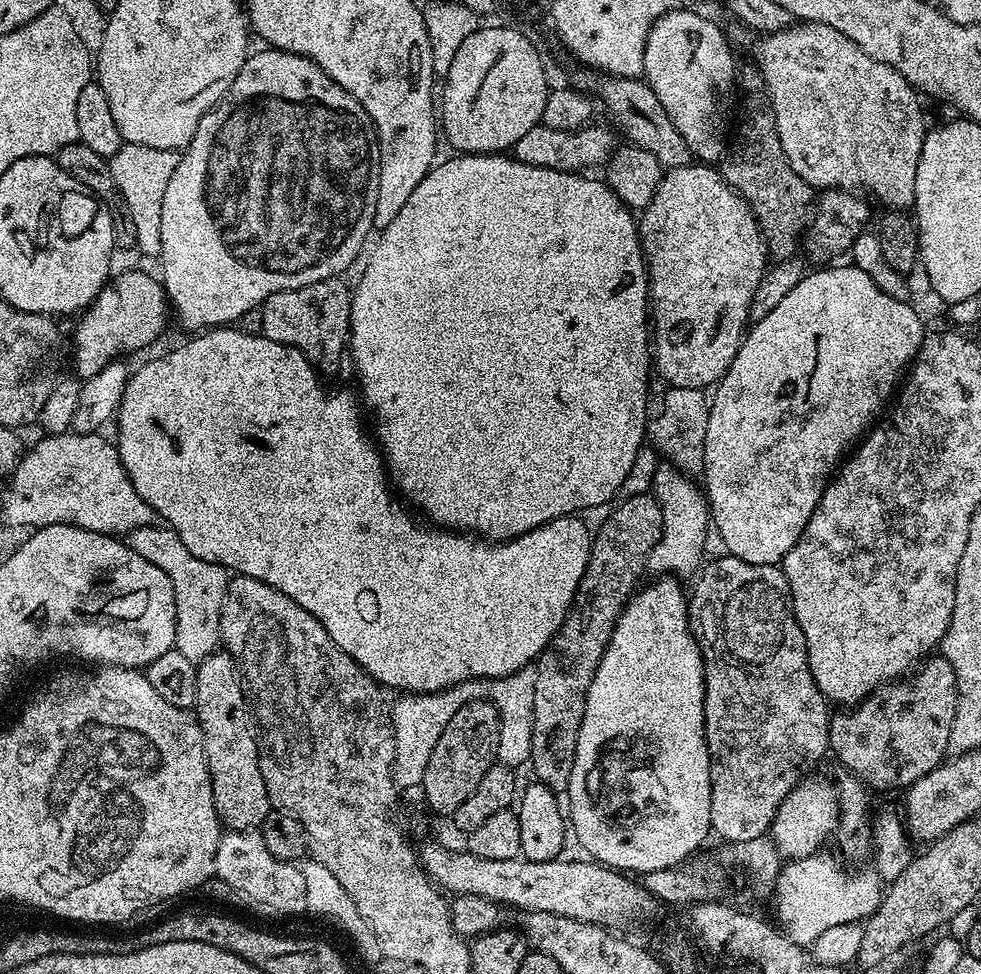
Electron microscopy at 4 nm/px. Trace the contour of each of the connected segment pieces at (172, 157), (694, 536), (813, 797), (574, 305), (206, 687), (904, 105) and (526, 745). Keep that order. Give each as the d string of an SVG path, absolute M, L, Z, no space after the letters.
M121 143L118 154L108 160L110 174L114 174L114 182L122 194L128 207L130 218L134 222L136 235L135 247L140 248L144 256L159 257L162 250L162 198L166 194L166 186L180 161L180 152L158 150L154 146Z
M660 462L652 472L652 488L650 494L662 506L662 534L648 555L649 573L671 574L677 578L685 578L701 567L700 559L704 556L704 547L710 536L710 513L705 493L701 485L693 477L680 472L670 463Z
M811 776L801 779L790 794L786 794L782 806L778 806L778 814L774 814L770 838L785 861L817 855L838 827L840 802L837 789L831 788L822 777Z
M456 154L453 160L441 159L429 172L414 194L410 194L406 206L398 213L398 218L390 222L379 233L380 241L372 248L364 269L360 272L360 281L352 288L352 305L350 306L350 326L348 327L348 348L350 360L356 363L356 376L360 379L360 392L362 404L365 409L372 411L376 419L375 439L383 453L382 459L386 465L386 471L391 483L398 489L399 495L413 509L421 508L427 519L433 525L445 530L463 530L468 534L475 534L488 542L514 541L517 536L524 535L528 531L534 531L554 519L573 514L584 514L587 508L596 508L604 504L624 484L624 479L632 472L632 467L638 464L637 454L640 448L646 444L646 425L650 420L648 412L648 372L653 371L652 353L650 351L650 297L648 294L648 265L644 263L644 251L640 248L640 233L638 220L633 209L627 208L612 193L603 179L591 180L591 175L580 172L555 172L549 168L538 166L526 166L526 162L518 162L508 154Z
M217 650L196 664L196 677L198 690L194 715L202 730L202 742L212 779L214 806L221 825L233 832L259 829L273 807L268 801L266 782L262 778L252 713L248 710L236 663L227 651Z
M796 22L777 32L761 35L758 40L760 41L756 44L757 58L755 57L755 59L758 61L758 67L764 79L768 99L772 101L772 109L776 115L776 129L778 130L778 138L782 142L782 150L786 154L794 174L798 174L798 178L802 178L813 190L827 190L829 188L863 190L869 197L877 196L885 204L883 206L885 209L911 209L916 202L914 182L918 178L918 158L922 154L922 142L926 131L924 112L920 109L921 97L916 89L906 82L906 78L902 78L902 74L898 74L890 66L870 58L870 54L866 54L866 50L862 50L862 46L858 46L858 42L850 42L850 38L846 38L846 34L842 34L842 30L834 30L834 26Z
M529 666L518 670L513 676L503 676L500 680L463 680L462 683L452 688L444 688L441 692L401 695L400 701L393 703L390 708L396 739L392 777L397 789L412 788L415 784L416 787L423 785L426 762L430 762L430 750L434 750L434 742L438 742L446 722L450 722L456 711L471 700L488 700L500 712L497 761L513 770L519 769L519 764L527 765L532 755L535 681L535 667Z

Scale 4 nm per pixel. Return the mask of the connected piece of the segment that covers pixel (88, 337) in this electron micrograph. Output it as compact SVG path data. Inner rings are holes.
M124 272L120 277L109 279L95 300L84 309L76 324L76 349L72 352L72 360L76 363L75 375L87 378L98 374L106 365L117 359L120 352L136 352L147 344L152 344L164 332L168 320L170 324L170 305L164 295L164 285L159 279L147 276L144 272Z

